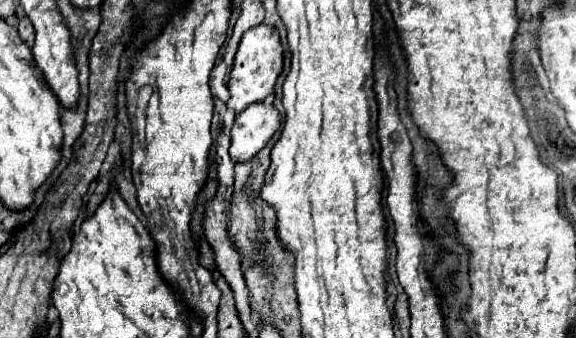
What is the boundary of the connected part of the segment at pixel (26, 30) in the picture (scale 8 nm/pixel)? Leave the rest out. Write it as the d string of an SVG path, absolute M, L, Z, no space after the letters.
M23 16L21 20L19 20L19 26L17 26L17 30L19 30L19 36L21 36L21 40L31 48L33 46L33 40L35 40L35 30L33 30L33 24L31 24L31 20L27 20L27 16Z

